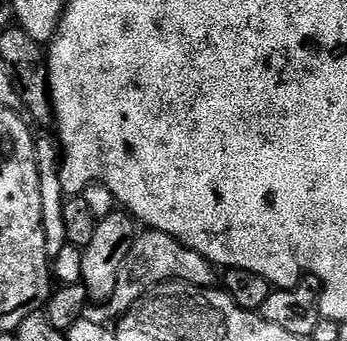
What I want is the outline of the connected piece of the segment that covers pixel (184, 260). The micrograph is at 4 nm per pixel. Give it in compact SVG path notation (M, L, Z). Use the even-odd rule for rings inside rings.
M145 229L130 248L118 272L118 284L114 284L114 296L106 303L106 310L113 316L125 314L139 298L169 282L212 288L217 285L218 270L201 254L183 246L177 238L171 238L157 230Z

